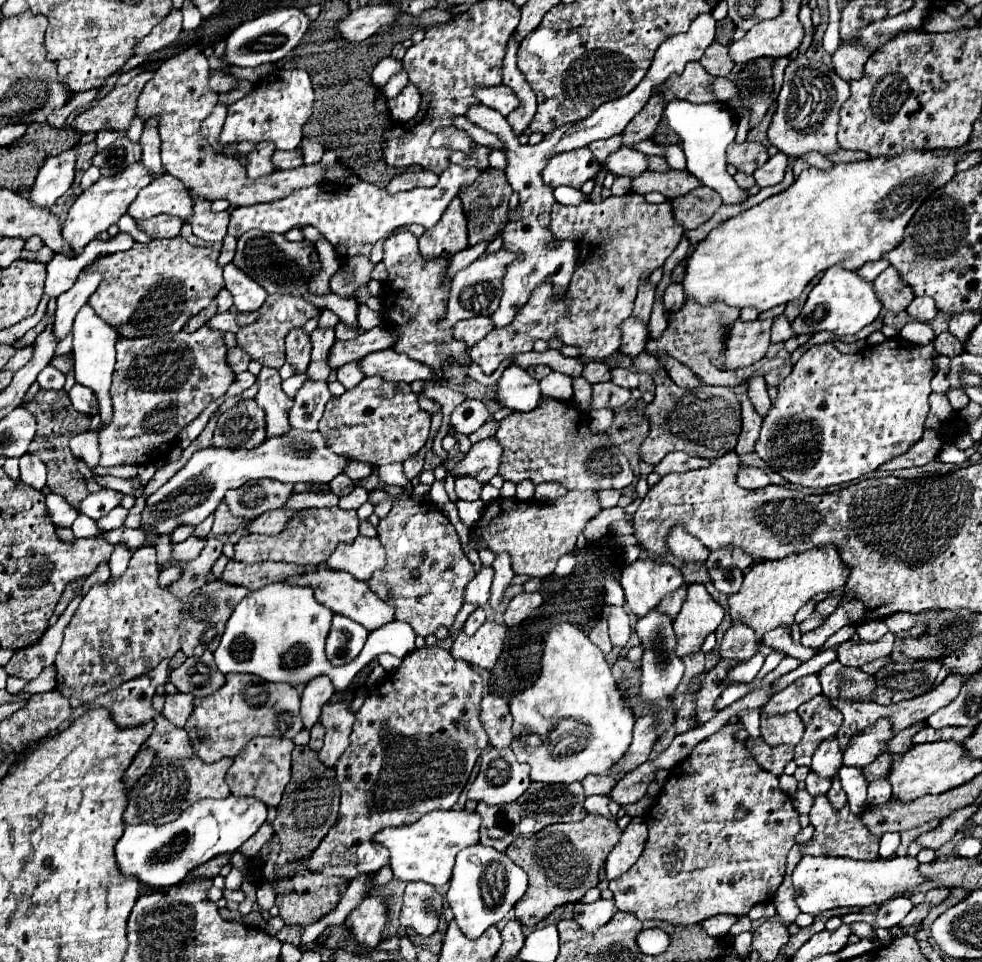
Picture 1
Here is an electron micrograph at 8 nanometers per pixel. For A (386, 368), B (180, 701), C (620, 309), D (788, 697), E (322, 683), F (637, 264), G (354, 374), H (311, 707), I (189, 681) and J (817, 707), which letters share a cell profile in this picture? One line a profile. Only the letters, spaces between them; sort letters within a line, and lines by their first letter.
A
B
C F
D
E H
G
I
J

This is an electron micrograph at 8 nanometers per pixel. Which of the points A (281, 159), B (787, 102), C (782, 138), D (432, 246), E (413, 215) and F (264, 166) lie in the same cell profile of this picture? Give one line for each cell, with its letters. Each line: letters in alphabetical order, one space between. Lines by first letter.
A
B C
D
E
F

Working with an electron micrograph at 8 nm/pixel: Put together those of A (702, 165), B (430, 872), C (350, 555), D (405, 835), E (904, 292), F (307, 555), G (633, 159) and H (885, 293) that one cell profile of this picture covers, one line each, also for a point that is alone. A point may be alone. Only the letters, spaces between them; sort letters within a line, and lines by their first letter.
A
B D
C
E H
F
G

